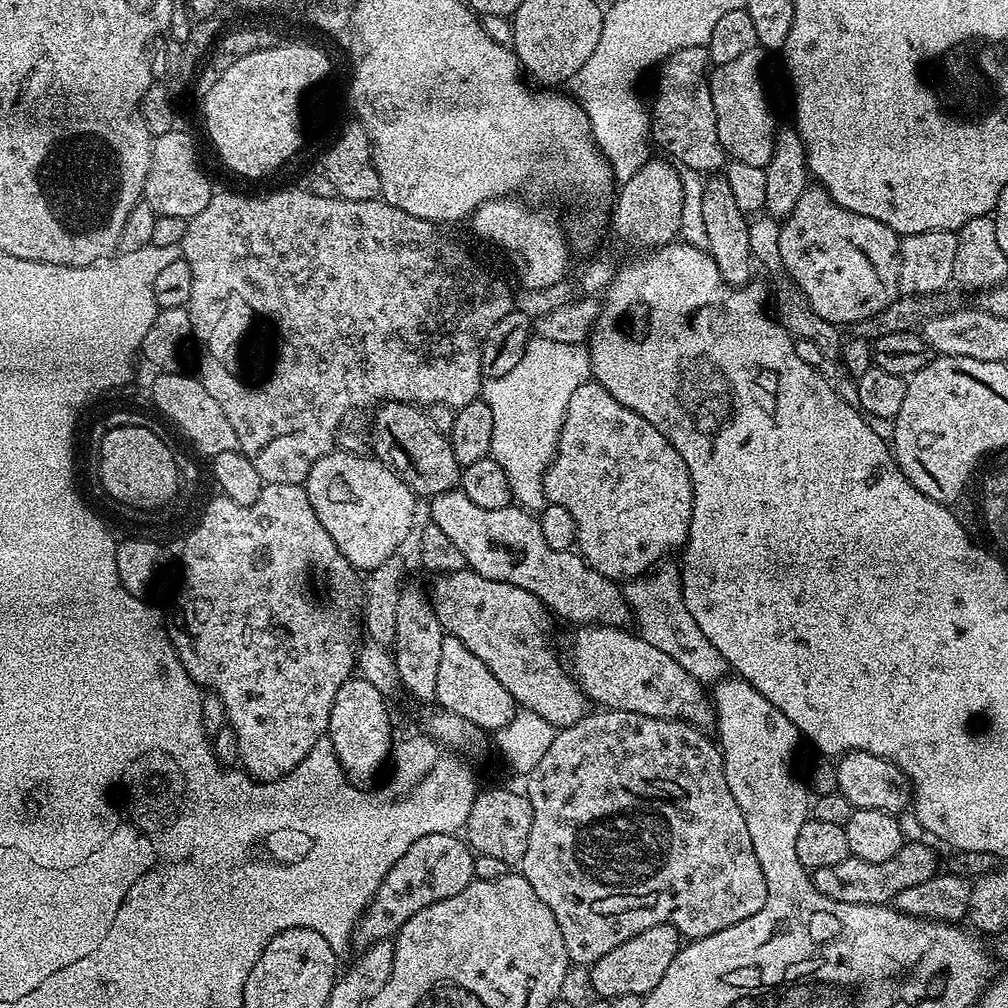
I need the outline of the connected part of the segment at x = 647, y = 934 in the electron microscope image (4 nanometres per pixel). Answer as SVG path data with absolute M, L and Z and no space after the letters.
M659 924L650 926L650 930L642 930L642 934L634 934L622 946L614 946L610 954L602 954L596 963L591 965L592 988L600 998L611 998L622 994L638 994L645 997L662 982L662 974L668 972L670 962L682 947L680 931L673 924Z

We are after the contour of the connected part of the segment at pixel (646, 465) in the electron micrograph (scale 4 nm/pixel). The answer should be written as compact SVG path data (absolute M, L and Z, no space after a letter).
M589 382L580 384L574 394L570 394L570 406L566 406L566 418L562 422L560 437L556 443L556 452L548 468L544 471L544 494L547 503L562 506L570 514L572 524L576 528L576 543L579 555L583 556L585 562L598 574L607 576L610 580L617 582L627 581L629 578L643 576L649 570L655 569L665 559L667 552L683 549L688 542L688 531L692 525L692 483L690 474L686 470L686 462L682 462L682 454L670 446L668 439L662 435L646 418L634 414L622 402L618 402L607 392L602 385Z

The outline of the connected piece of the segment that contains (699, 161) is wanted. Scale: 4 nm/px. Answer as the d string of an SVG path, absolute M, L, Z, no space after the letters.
M703 47L679 48L659 65L656 97L650 100L650 136L677 165L696 172L712 172L726 153L718 142L710 83L710 61Z

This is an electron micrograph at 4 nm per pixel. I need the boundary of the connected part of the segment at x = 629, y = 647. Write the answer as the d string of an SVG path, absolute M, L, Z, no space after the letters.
M584 626L579 629L576 636L576 657L570 660L570 668L574 673L574 679L580 685L581 692L593 705L604 710L618 712L633 712L634 714L646 714L663 720L686 720L696 726L710 716L710 704L704 698L701 681L696 680L689 672L682 670L670 654L662 654L658 646L650 646L635 631L624 632L620 626Z

